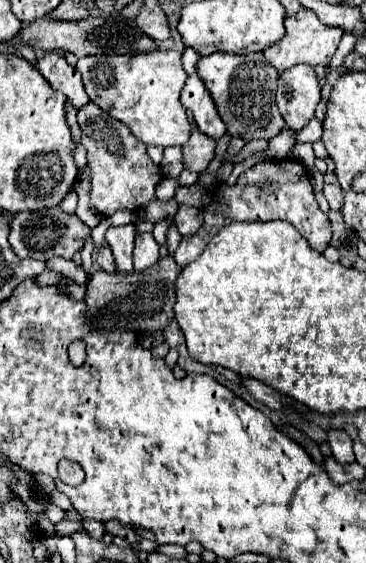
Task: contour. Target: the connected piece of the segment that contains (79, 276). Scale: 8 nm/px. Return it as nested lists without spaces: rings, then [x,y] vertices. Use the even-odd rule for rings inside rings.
[[[51,258],[51,260],[47,260],[47,268],[49,268],[49,270],[57,270],[57,272],[65,274],[67,278],[73,278],[77,284],[85,284],[85,282],[87,282],[87,274],[85,274],[83,268],[77,266],[73,260]]]

